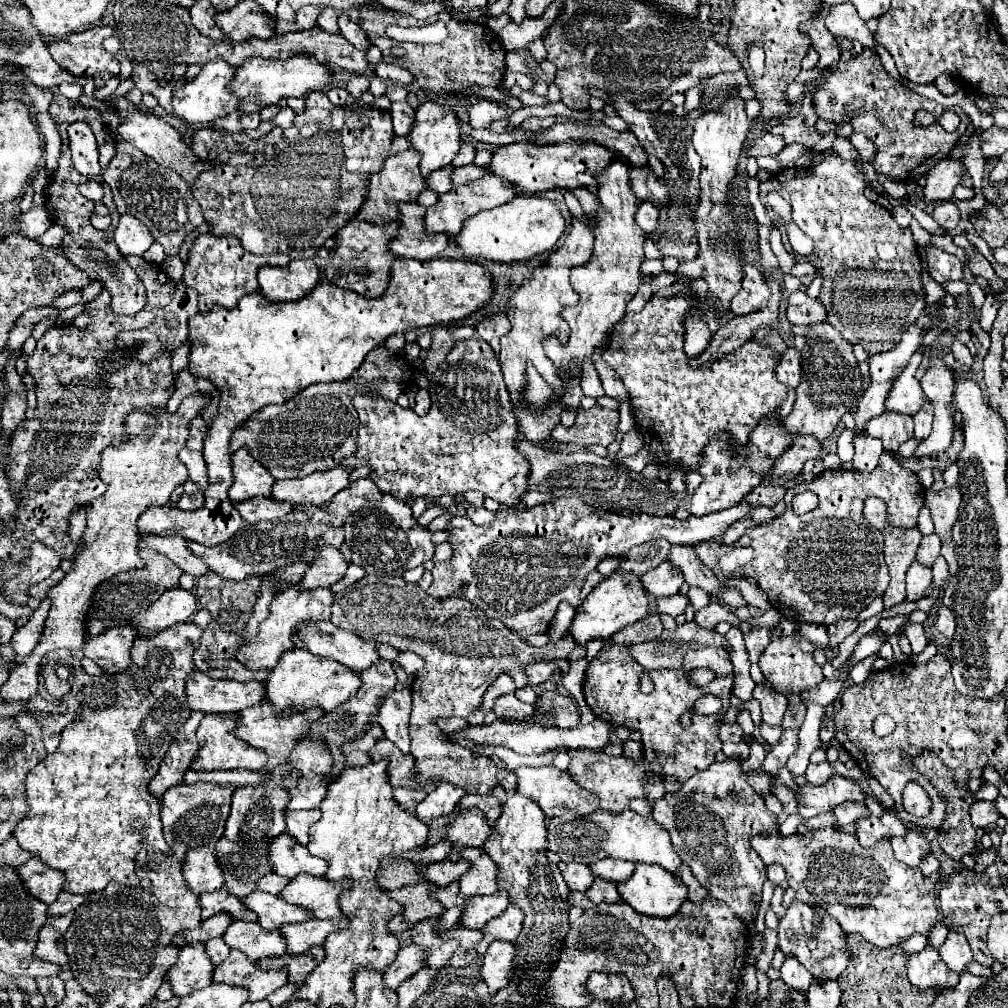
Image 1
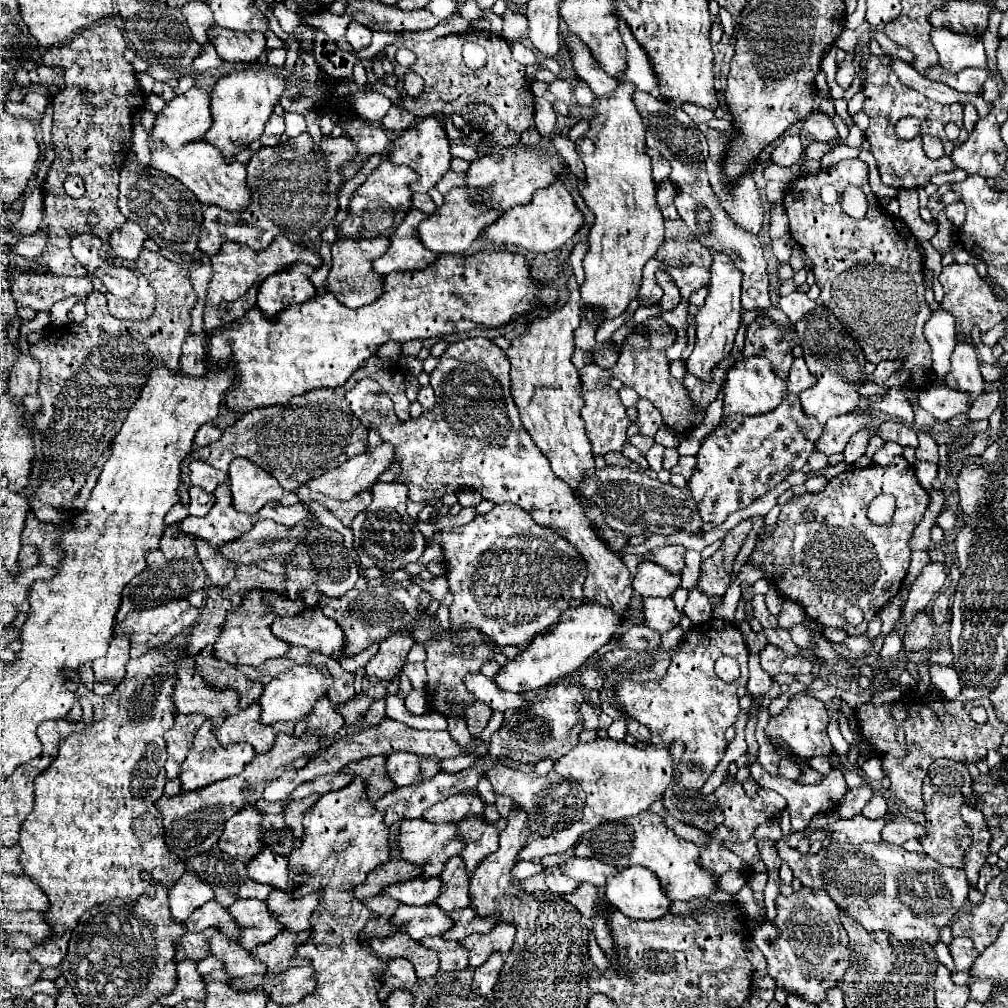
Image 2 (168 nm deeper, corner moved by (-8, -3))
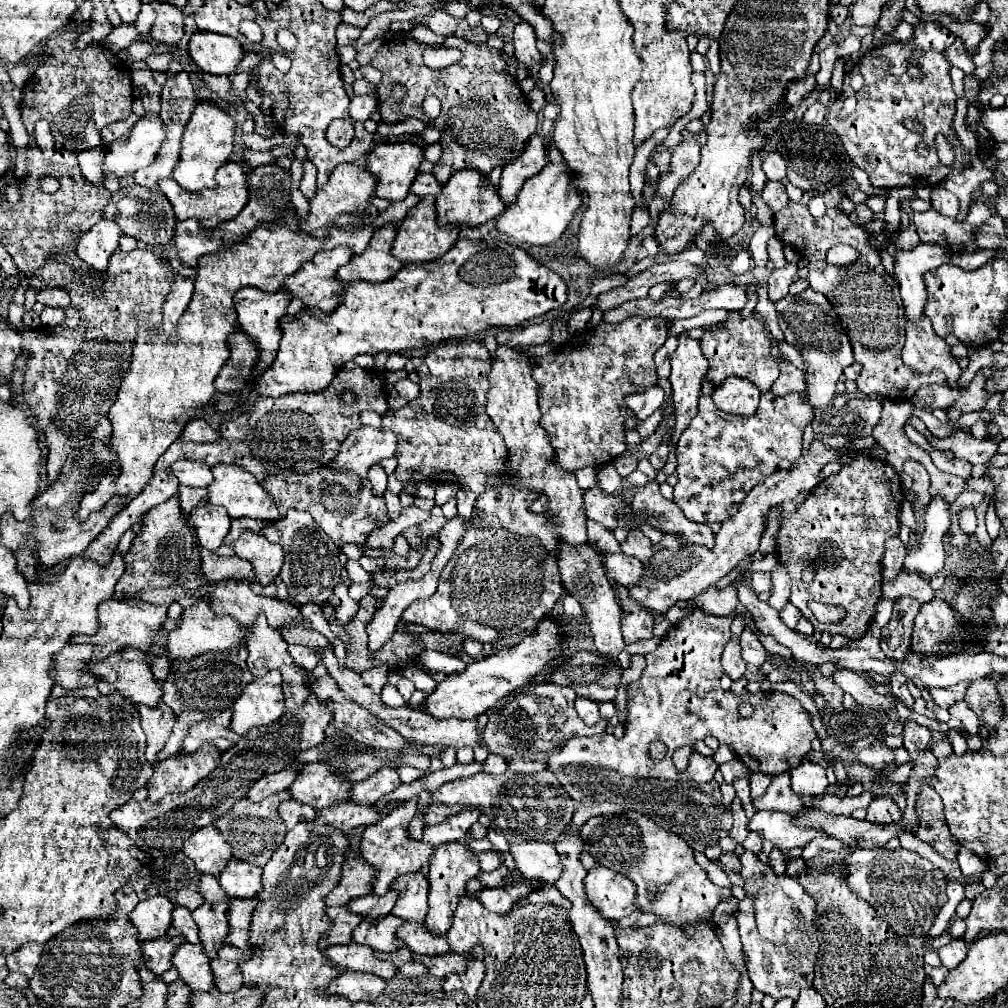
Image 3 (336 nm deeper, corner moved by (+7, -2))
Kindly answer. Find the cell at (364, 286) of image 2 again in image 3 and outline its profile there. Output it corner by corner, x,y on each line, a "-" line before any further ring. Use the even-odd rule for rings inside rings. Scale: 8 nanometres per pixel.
334,247
330,251
318,251
312,259
308,259
308,263
304,263
304,267
300,267
300,271
296,271
296,275
290,275
288,279
284,279
284,289
292,293
294,297
298,297
304,303
304,307
320,309
322,313
332,313
336,305
340,303
340,297
344,291
344,283
340,281
336,283
334,275
338,267
342,267
350,259
352,259
352,251
348,247

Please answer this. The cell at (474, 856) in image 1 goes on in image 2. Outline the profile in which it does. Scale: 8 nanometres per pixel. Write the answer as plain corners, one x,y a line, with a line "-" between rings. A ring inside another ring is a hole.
461,856
449,858
439,878
443,880
443,886
441,886
441,896
435,900
435,904
439,904
447,912
457,908
467,908
471,902
469,874
463,872
463,858

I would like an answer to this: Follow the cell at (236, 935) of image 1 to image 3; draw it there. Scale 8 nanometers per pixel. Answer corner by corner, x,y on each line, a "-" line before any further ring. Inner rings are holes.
182,943
174,957
172,967
178,971
180,979
192,989
192,991
208,991
214,989
212,971
210,971
210,959
204,955
200,945

